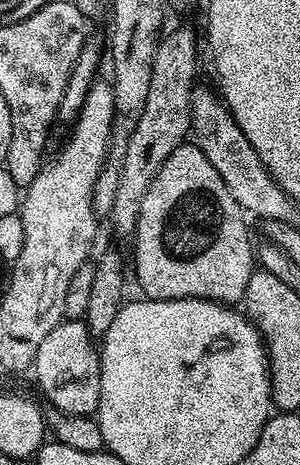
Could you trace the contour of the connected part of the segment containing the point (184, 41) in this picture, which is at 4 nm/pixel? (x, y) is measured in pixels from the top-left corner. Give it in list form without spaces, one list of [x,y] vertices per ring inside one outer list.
[[[188,28],[165,31],[160,37],[158,50],[154,50],[154,71],[150,74],[150,91],[142,118],[130,134],[124,160],[120,164],[118,190],[110,213],[112,228],[120,236],[131,237],[136,230],[142,198],[150,190],[150,182],[162,170],[162,162],[174,154],[179,144],[189,139],[192,131],[192,89],[196,80],[196,36]]]

